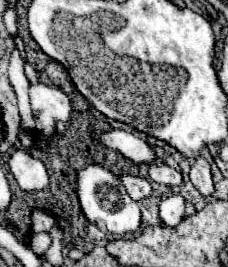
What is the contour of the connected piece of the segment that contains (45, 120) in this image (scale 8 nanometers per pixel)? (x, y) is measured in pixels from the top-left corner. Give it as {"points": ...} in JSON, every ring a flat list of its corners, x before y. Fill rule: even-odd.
{"points":[[36,84,30,86,30,104,36,114,36,132,50,136,56,128,56,120,72,118,72,102,58,86]]}

